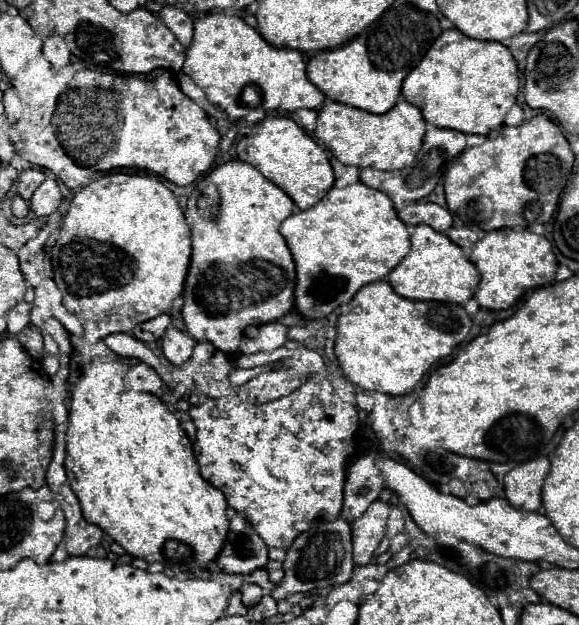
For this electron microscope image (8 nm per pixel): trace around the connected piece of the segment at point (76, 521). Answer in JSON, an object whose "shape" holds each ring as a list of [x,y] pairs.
{"shape":[[[68,484],[56,488],[56,498],[68,522],[68,528],[64,532],[64,544],[68,554],[86,554],[92,546],[100,542],[102,528],[84,518],[80,502]]]}

